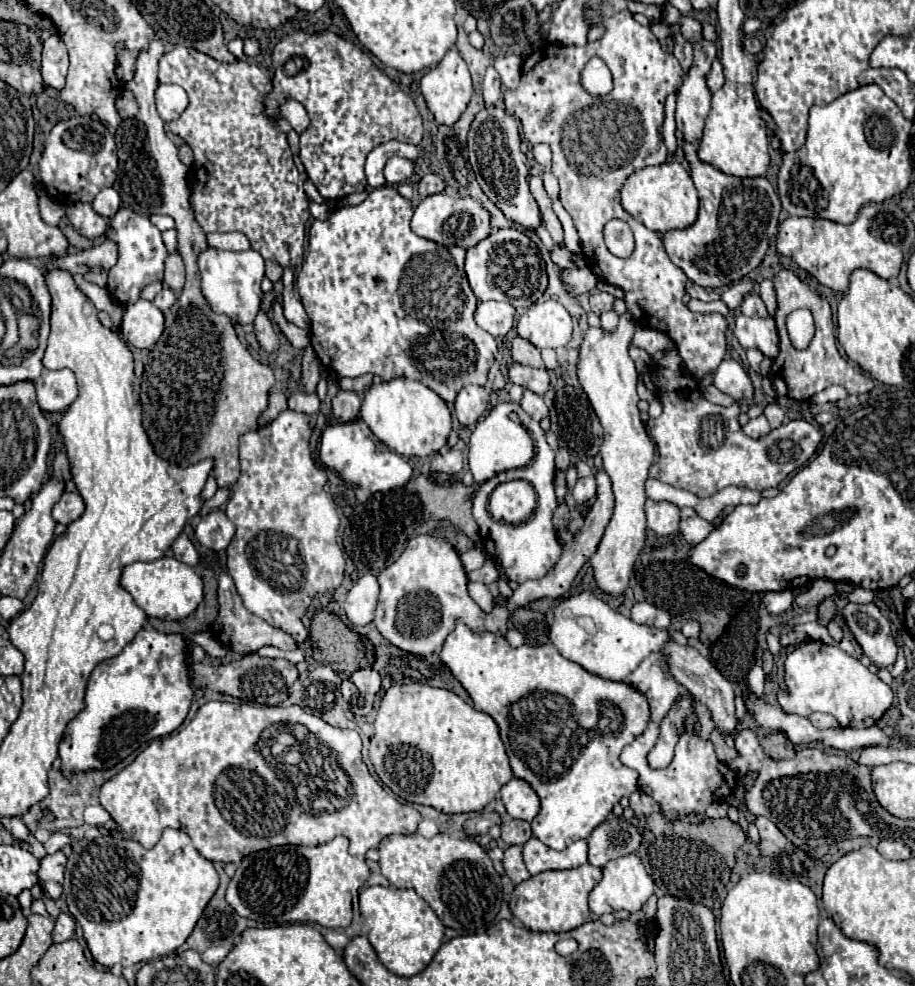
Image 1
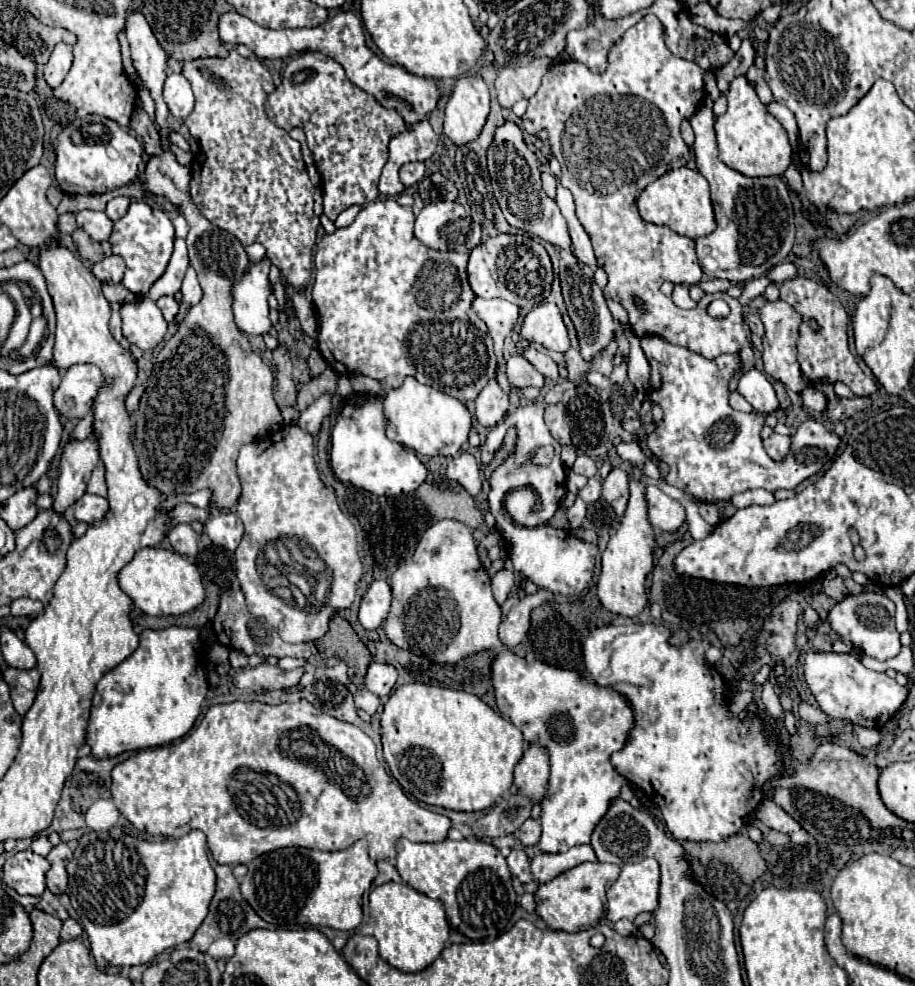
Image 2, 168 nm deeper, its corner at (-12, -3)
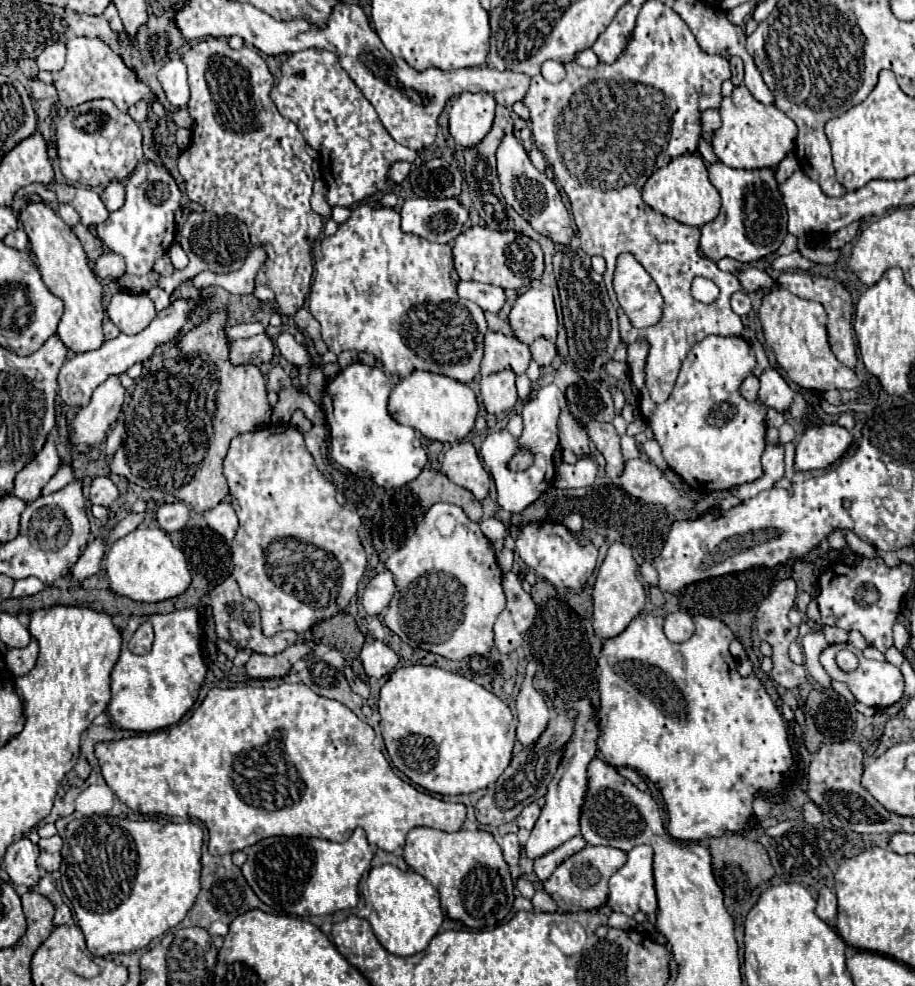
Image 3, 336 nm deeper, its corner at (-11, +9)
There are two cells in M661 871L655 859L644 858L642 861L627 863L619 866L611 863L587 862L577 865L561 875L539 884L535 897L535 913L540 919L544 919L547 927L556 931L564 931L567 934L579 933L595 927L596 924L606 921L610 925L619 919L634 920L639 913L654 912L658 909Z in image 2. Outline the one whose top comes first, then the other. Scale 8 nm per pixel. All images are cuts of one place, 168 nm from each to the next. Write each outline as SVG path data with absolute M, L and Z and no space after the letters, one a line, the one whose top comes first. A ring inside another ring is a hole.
M644 858L642 861L621 866L618 879L606 890L604 921L610 925L619 919L634 920L639 913L654 912L658 909L661 871L655 859Z
M587 862L539 884L535 897L535 913L547 927L567 934L579 933L602 923L605 916L606 890L618 879L621 866Z

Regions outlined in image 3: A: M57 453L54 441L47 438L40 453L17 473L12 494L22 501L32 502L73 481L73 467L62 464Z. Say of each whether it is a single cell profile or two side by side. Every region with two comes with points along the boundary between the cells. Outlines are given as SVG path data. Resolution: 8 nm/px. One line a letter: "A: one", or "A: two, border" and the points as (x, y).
A: two, border (61, 463), (42, 487), (42, 495)

